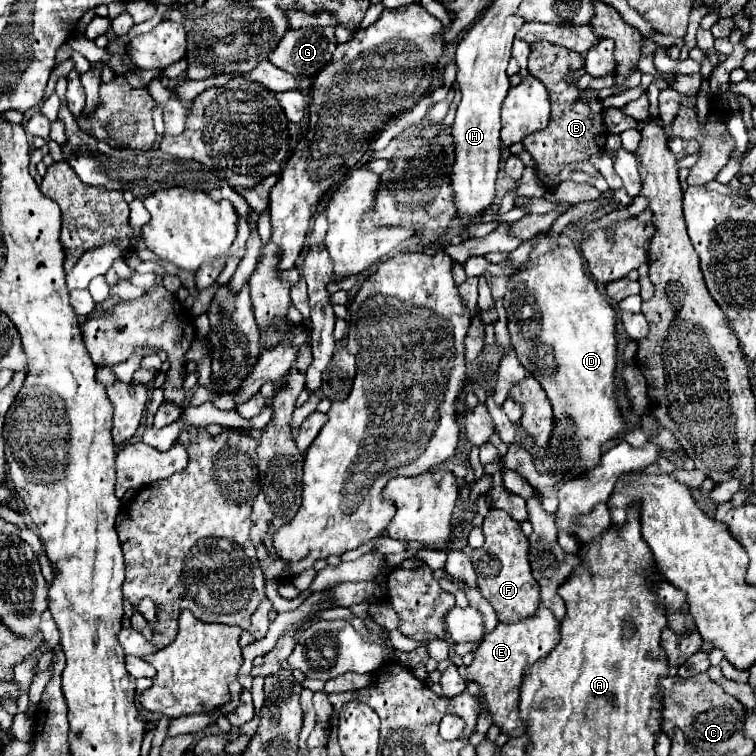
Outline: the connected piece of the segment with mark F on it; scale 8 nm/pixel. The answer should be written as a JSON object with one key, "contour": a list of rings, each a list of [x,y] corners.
{"contour":[[[490,508],[484,516],[482,532],[486,542],[472,554],[472,564],[482,596],[492,604],[498,620],[504,624],[512,624],[524,616],[532,616],[540,606],[540,588],[538,582],[532,578],[528,562],[528,538],[522,534],[520,522],[510,520],[510,516],[506,516],[506,512],[498,508]]]}

